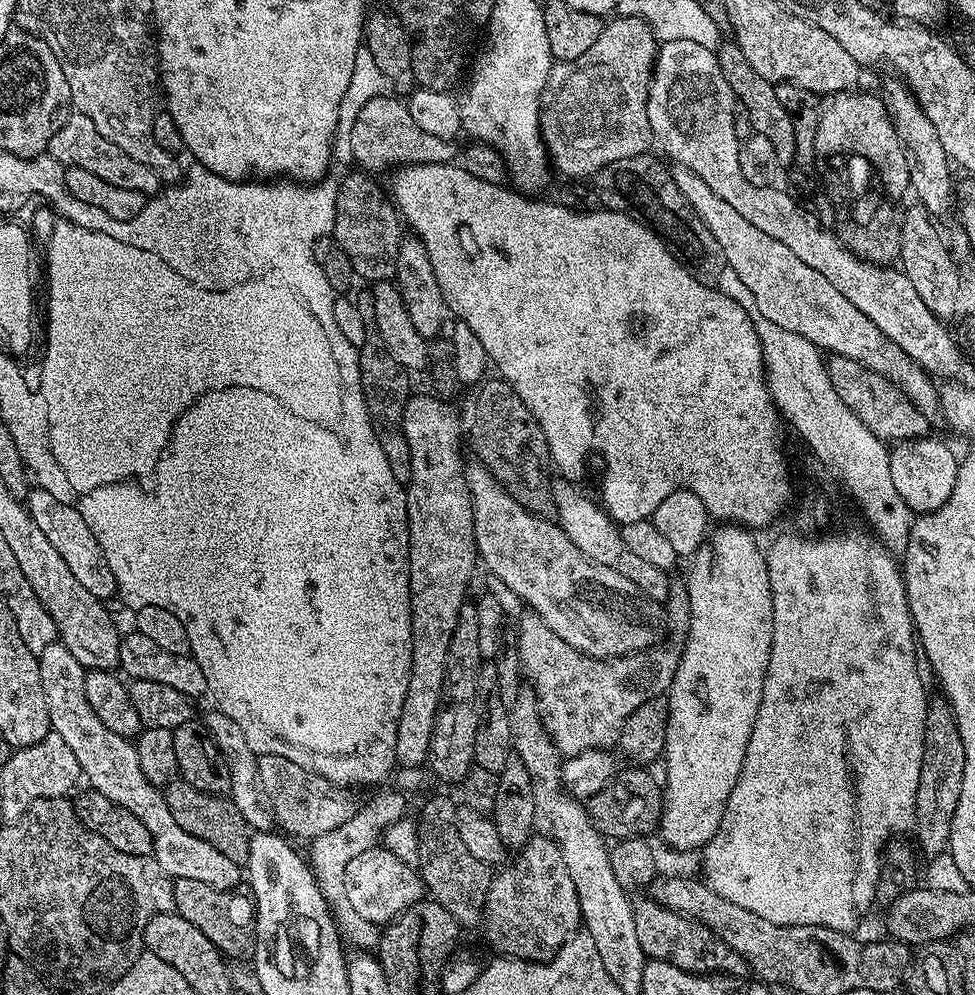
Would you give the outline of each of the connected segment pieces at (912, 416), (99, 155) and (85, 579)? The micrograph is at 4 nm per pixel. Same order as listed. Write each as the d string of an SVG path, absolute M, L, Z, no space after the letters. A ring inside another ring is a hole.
M835 354L827 357L826 367L834 390L838 390L838 398L842 398L842 402L846 402L846 406L850 406L850 410L854 410L854 414L858 414L862 422L866 422L868 429L879 440L899 442L918 440L921 436L929 435L928 420L924 417L927 415L908 399L899 384L887 376L858 363L854 358Z
M73 111L68 121L60 127L59 133L48 144L48 152L59 164L70 168L90 170L98 178L110 182L114 186L122 186L122 190L134 190L145 194L152 194L152 186L162 186L162 181L150 166L142 166L135 158L130 158L126 150L114 146L81 112Z
M36 486L29 491L26 497L26 507L28 513L38 522L38 527L42 529L42 534L50 538L50 543L54 545L54 550L62 554L62 559L66 566L70 566L70 574L90 590L98 599L108 602L113 595L117 595L118 587L116 578L112 573L108 560L104 552L100 549L100 544L96 540L96 535L90 530L90 526L82 518L79 508L72 507L71 503L54 498L45 488Z

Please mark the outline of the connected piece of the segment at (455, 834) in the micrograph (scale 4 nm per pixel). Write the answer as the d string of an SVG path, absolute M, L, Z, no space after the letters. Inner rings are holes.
M436 794L425 802L419 818L416 818L416 868L429 895L444 909L450 910L450 914L460 925L479 925L484 915L486 894L490 890L493 873L490 871L489 865L482 863L468 850L458 830L458 820L459 807L448 795Z

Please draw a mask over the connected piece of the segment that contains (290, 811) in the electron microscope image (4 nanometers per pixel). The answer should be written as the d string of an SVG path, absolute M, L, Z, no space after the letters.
M266 752L257 759L256 765L256 783L260 785L266 807L272 813L273 821L277 825L281 824L289 837L301 836L302 839L308 840L307 842L327 837L324 836L327 832L342 827L356 812L356 796L344 789L347 787L328 780L322 774L298 766L298 762L290 762L290 758Z

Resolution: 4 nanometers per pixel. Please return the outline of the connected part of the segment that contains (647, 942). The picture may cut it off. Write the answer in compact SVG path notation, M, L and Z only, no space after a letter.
M651 898L637 899L632 913L638 946L642 946L648 960L670 962L670 966L697 974L719 974L724 978L744 978L747 977L744 975L749 975L750 969L742 954L730 950L730 946L726 946L726 942L722 942L722 938L715 936L702 922L678 914Z

